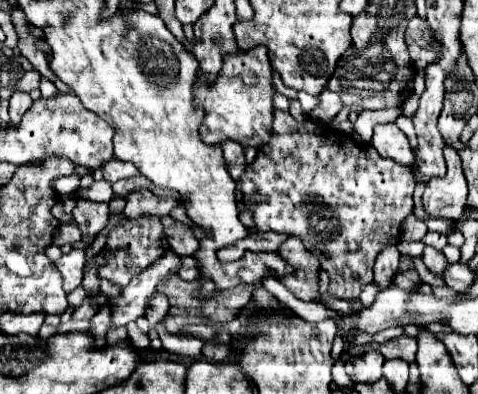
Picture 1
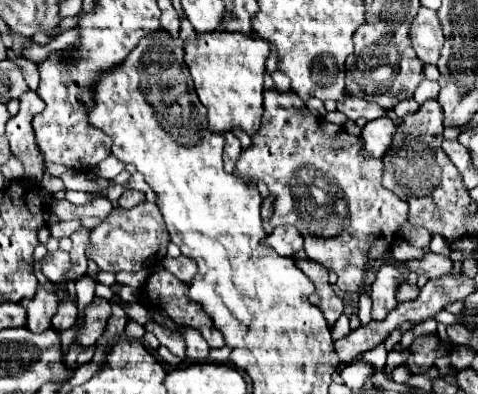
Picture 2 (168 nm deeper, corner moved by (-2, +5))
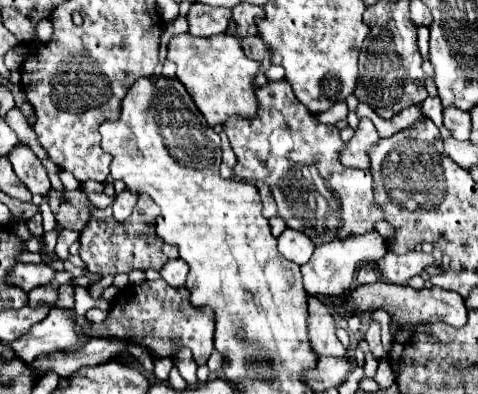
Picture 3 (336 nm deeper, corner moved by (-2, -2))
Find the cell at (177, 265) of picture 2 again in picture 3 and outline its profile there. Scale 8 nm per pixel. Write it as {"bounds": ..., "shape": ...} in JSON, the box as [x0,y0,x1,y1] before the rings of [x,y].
{"bounds":[160,258,188,288],"shape":[[[176,258],[176,260],[168,260],[162,270],[160,270],[162,278],[174,286],[174,288],[180,288],[186,284],[186,274],[188,274],[188,264],[182,260],[182,258]]]}

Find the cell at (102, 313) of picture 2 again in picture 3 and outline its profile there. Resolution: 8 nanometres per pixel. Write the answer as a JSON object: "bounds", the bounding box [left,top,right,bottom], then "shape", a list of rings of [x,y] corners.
{"bounds":[10,308,80,364],"shape":[[[52,308],[48,318],[30,328],[22,338],[10,342],[12,352],[24,362],[32,364],[38,354],[70,350],[80,344],[80,332],[70,310]]]}

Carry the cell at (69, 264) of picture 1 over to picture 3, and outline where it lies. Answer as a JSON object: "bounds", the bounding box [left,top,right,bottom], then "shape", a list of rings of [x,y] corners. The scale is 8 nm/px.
{"bounds":[6,262,56,292],"shape":[[[44,262],[40,264],[14,264],[14,268],[6,276],[6,284],[18,286],[24,292],[30,292],[32,288],[44,286],[54,278],[56,270],[46,266]]]}

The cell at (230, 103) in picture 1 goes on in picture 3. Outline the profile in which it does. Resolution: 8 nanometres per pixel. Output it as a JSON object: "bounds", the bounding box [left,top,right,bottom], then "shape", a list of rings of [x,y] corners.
{"bounds":[168,34,260,126],"shape":[[[178,34],[168,44],[168,60],[178,66],[176,78],[184,84],[210,126],[224,124],[230,116],[254,116],[258,110],[252,80],[260,64],[244,54],[236,36],[218,34],[212,38],[196,38],[192,34]]]}

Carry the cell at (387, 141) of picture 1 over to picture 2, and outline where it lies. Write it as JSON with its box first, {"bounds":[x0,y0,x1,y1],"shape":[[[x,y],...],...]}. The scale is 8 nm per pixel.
{"bounds":[360,117,398,159],"shape":[[[380,117],[366,123],[360,135],[364,141],[364,153],[370,157],[382,159],[388,153],[396,131],[398,131],[398,125],[388,117]]]}

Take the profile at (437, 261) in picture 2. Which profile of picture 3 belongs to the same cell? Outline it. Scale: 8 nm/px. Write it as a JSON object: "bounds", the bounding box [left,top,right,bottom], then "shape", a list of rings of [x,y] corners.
{"bounds":[374,250,430,284],"shape":[[[388,250],[374,264],[384,280],[392,284],[406,284],[406,280],[410,280],[414,274],[424,274],[426,266],[430,264],[430,258],[422,256],[420,252],[408,252],[398,256],[392,250]]]}

